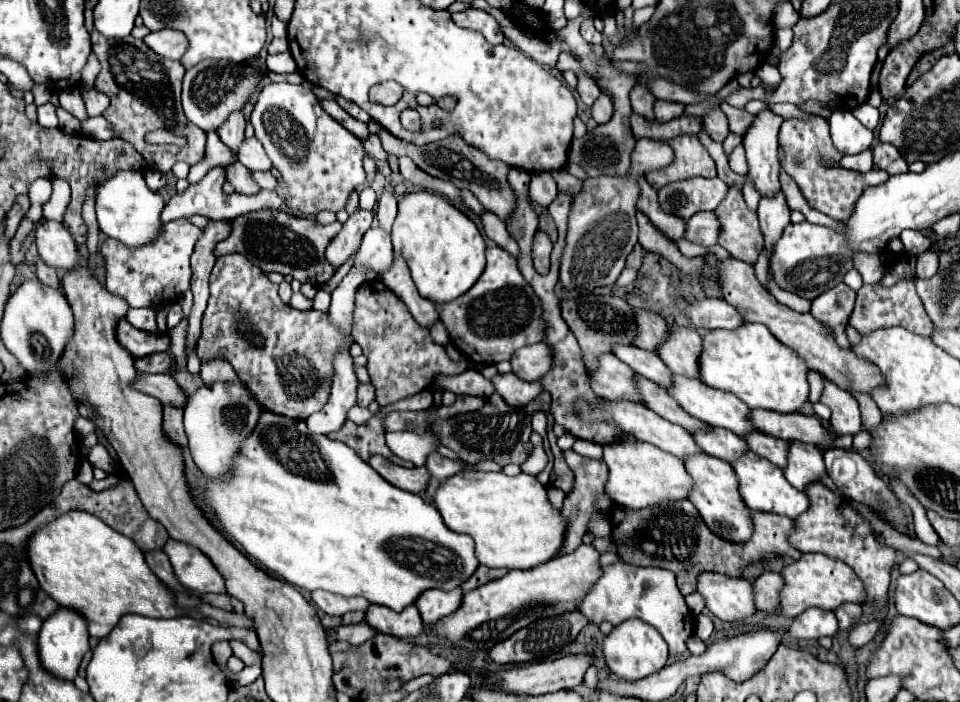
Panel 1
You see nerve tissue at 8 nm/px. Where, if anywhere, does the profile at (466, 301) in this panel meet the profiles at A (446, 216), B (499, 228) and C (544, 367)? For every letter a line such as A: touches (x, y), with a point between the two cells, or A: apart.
A: touches (472, 285)
B: touches (506, 251)
C: touches (526, 345)

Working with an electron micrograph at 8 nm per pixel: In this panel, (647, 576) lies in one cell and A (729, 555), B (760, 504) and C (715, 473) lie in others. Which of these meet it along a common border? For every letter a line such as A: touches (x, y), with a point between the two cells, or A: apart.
A: touches (658, 567)
B: apart
C: apart

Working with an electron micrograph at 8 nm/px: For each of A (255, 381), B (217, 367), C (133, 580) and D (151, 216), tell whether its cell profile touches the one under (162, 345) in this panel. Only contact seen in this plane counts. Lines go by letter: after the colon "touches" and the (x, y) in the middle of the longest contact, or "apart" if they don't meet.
A: apart
B: apart
C: apart
D: apart

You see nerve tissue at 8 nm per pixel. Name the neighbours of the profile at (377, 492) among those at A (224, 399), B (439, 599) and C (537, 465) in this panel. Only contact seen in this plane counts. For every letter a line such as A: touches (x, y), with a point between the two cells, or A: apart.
A: touches (235, 456)
B: touches (436, 588)
C: apart

